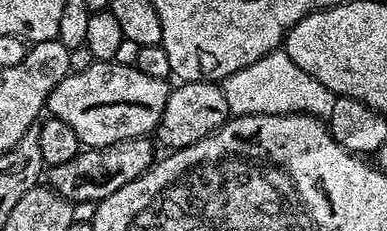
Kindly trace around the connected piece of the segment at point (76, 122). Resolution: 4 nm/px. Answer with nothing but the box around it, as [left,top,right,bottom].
[46,61,172,149]

